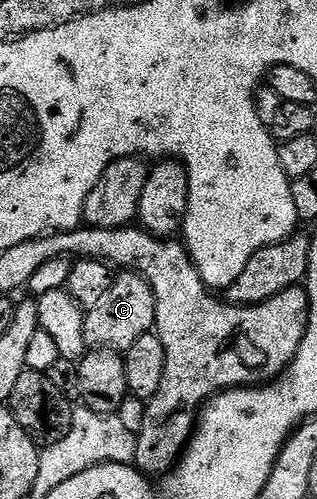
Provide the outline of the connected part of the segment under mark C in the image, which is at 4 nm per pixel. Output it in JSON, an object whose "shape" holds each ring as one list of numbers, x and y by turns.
{"shape":[[123,271,115,277,113,287,97,303,97,307,86,310,85,343,91,349,114,349,126,351,141,339,141,335,152,332,155,328,155,296,150,283,134,271]]}

